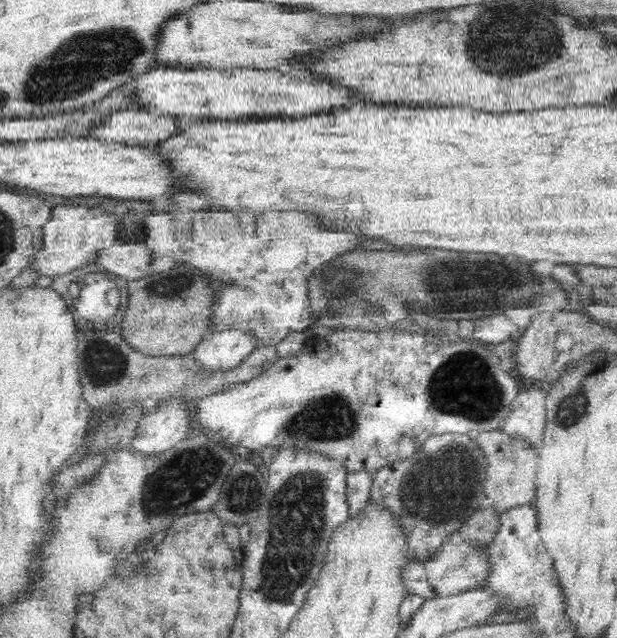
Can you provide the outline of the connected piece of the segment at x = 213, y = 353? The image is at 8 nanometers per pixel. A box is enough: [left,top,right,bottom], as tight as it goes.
[189,328,257,371]

